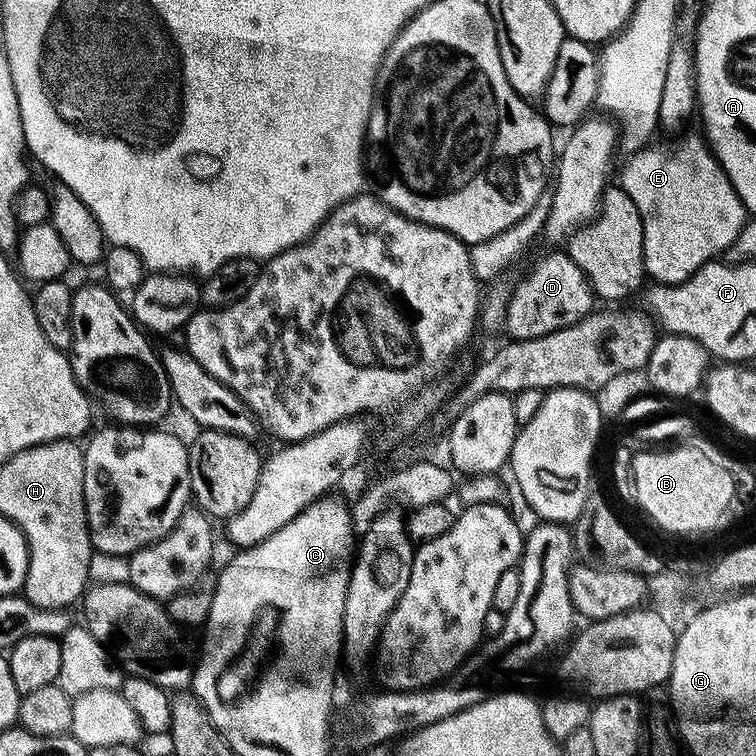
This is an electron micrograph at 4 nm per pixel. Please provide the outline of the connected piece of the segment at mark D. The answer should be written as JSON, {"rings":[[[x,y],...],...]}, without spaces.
{"rings":[[[552,250],[549,256],[544,256],[520,281],[516,289],[511,289],[508,298],[508,308],[504,312],[503,331],[508,331],[508,336],[513,340],[524,340],[540,338],[542,335],[550,334],[552,331],[562,330],[563,327],[572,326],[580,319],[586,318],[589,312],[593,311],[594,293],[586,274],[578,267],[578,262],[570,258],[567,251]]]}

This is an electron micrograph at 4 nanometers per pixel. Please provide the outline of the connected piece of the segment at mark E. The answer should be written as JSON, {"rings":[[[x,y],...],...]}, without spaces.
{"rings":[[[700,134],[688,135],[681,135],[677,139],[681,140],[673,146],[672,152],[645,146],[640,151],[631,153],[618,180],[618,186],[626,190],[626,194],[630,194],[634,201],[634,206],[638,206],[644,239],[644,270],[658,284],[680,284],[690,279],[704,264],[723,257],[746,225],[744,203],[722,166],[716,161],[716,155],[708,147],[707,139]]]}

